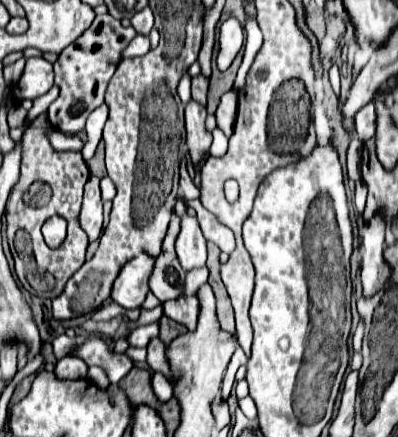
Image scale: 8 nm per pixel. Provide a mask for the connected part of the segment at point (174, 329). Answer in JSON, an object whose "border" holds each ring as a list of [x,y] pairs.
{"border":[[[163,315],[163,343],[165,343],[165,345],[169,345],[175,337],[179,337],[179,335],[183,335],[183,333],[187,333],[187,329],[185,329],[183,325],[171,321],[169,317]]]}

